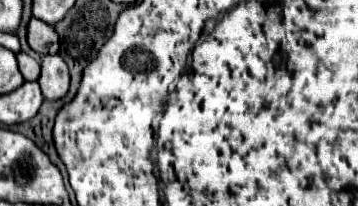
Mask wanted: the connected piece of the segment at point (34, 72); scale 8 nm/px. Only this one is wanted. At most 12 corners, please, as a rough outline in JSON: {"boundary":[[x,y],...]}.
{"boundary":[[16,53],[20,73],[26,81],[36,81],[40,63],[26,53]]}

